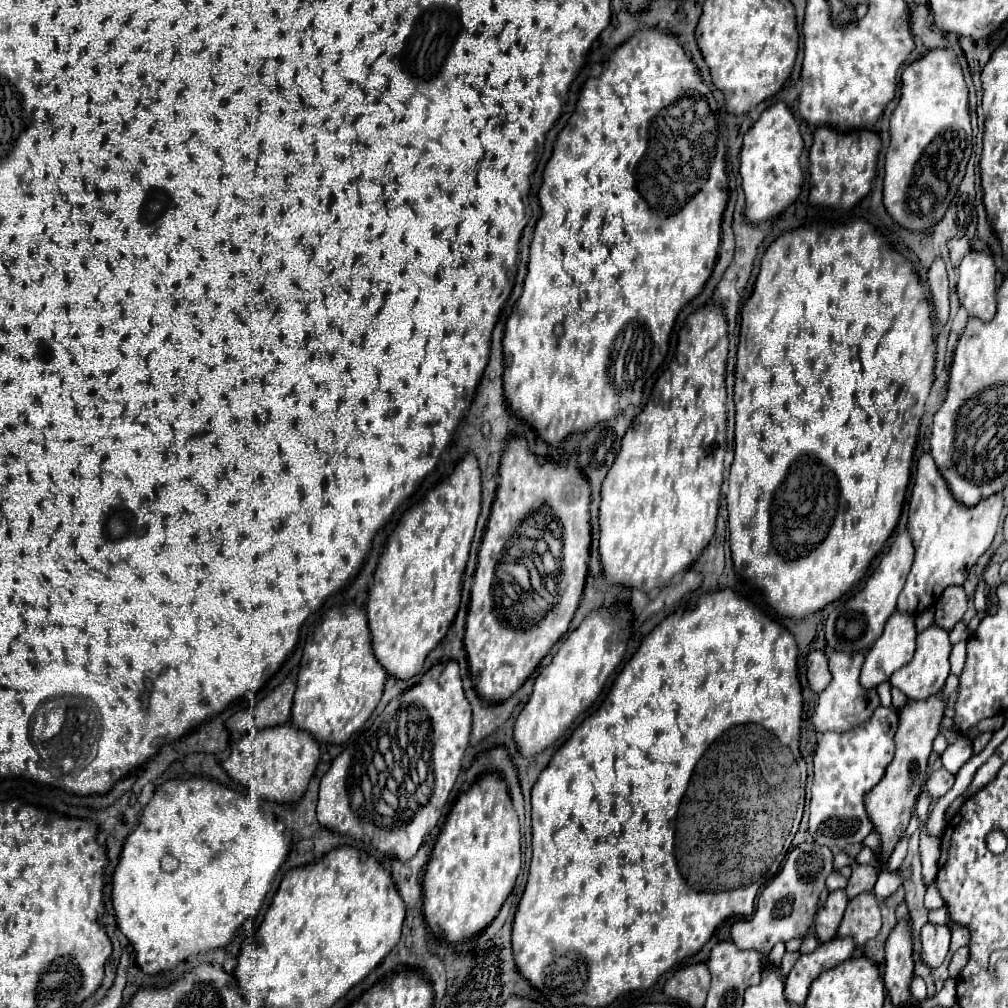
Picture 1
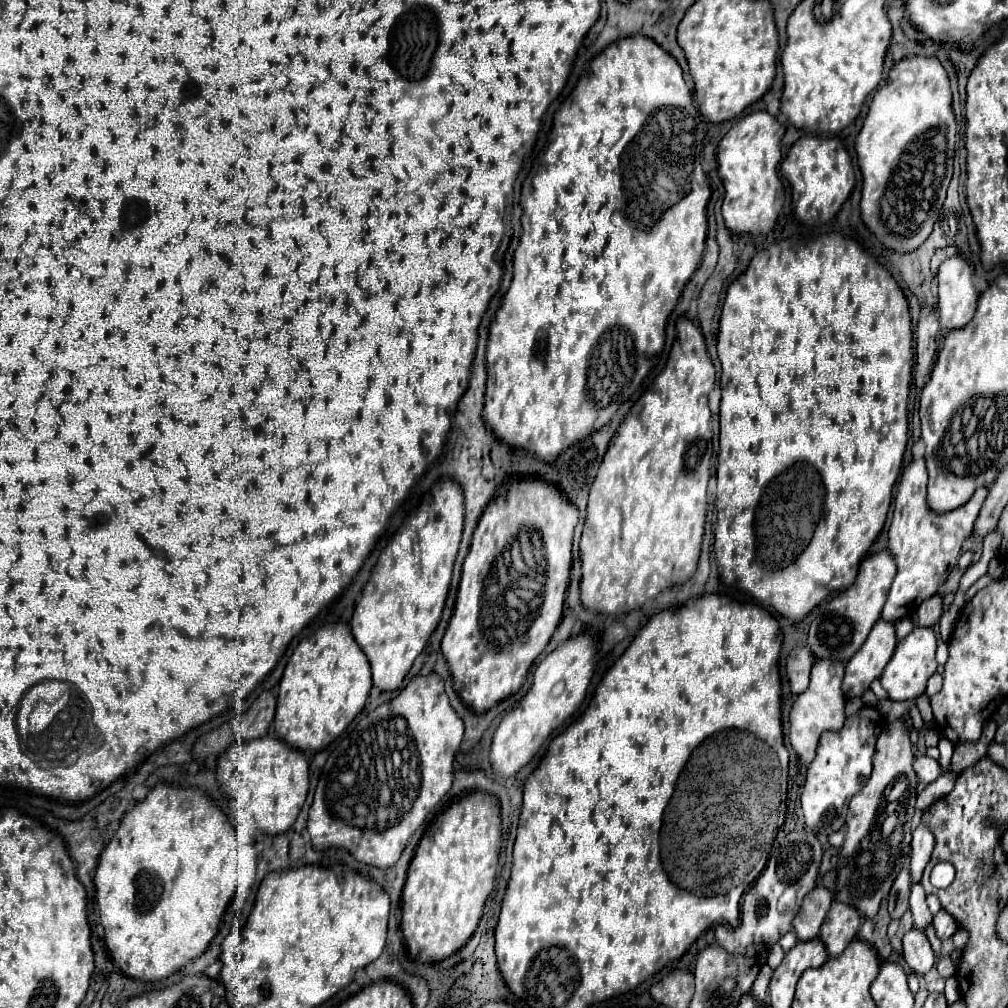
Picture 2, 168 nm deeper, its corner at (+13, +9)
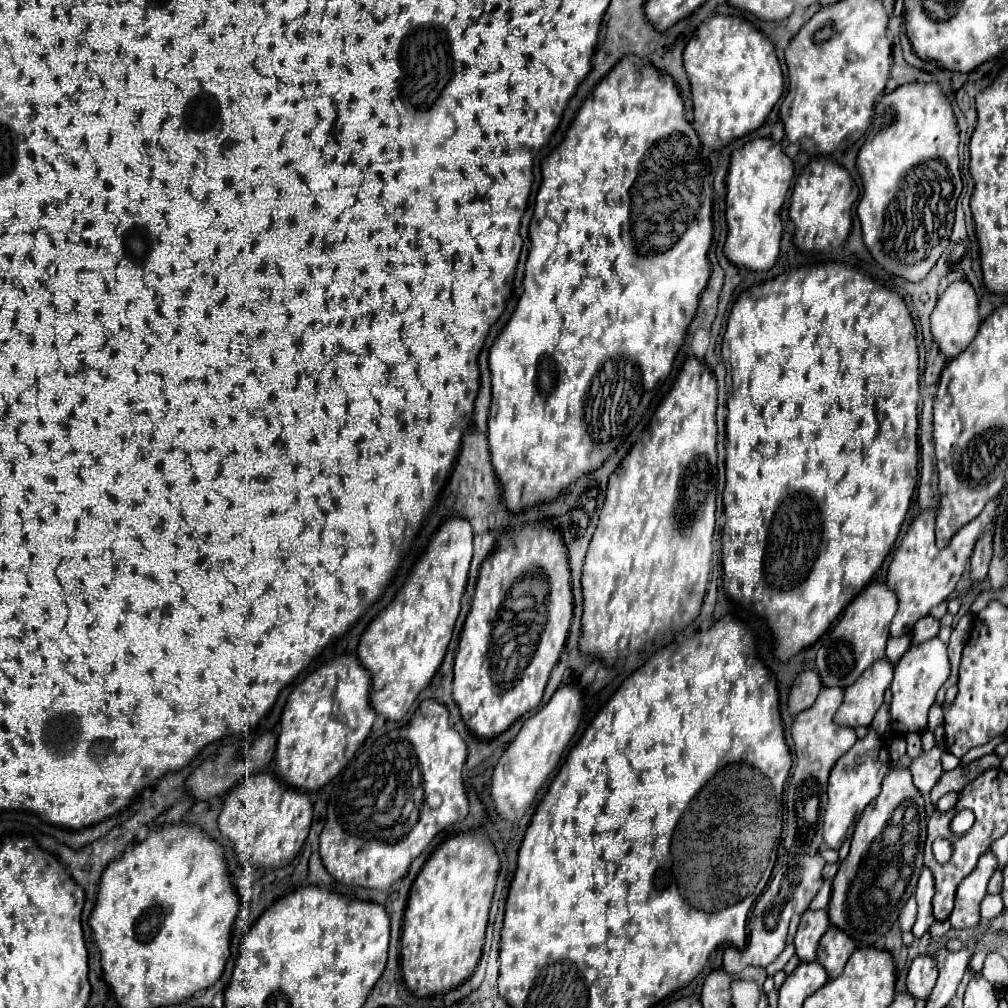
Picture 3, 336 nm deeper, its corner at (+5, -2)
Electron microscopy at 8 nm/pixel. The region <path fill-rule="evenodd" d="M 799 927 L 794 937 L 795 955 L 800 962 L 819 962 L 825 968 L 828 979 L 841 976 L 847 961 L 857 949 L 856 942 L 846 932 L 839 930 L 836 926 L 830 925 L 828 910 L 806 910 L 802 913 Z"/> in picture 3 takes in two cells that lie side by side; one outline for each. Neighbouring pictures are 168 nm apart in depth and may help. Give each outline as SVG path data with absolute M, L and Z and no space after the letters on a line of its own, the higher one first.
M806 910L802 913L794 937L795 955L800 962L816 961L817 947L823 934L830 928L828 910Z
M830 925L819 941L816 962L825 968L828 979L834 979L841 976L847 961L856 949L856 942L846 932Z

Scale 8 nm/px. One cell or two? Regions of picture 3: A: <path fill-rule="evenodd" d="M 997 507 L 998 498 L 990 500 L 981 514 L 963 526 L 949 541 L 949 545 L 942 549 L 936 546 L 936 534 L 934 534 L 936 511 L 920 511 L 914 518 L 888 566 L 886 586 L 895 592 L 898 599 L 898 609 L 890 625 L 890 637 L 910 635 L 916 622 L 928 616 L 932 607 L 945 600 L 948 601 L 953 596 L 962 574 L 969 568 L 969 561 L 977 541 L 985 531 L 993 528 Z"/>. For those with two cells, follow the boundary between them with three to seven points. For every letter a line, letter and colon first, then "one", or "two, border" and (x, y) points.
A: one

